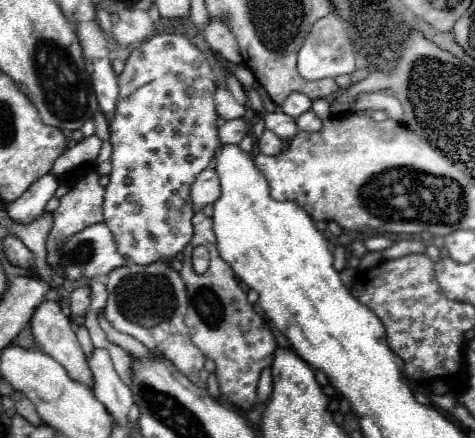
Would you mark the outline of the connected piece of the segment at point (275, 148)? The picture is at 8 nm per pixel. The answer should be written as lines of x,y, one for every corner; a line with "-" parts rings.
264,130
264,134
258,140
258,150
266,156
276,156
282,152
282,148
284,148
284,142
276,134
272,134
272,130

